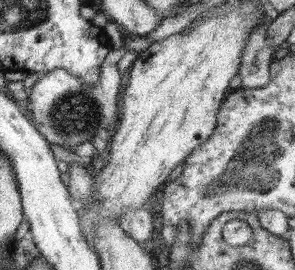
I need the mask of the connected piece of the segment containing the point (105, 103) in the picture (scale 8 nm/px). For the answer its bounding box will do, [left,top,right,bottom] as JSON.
[25,48,126,149]

